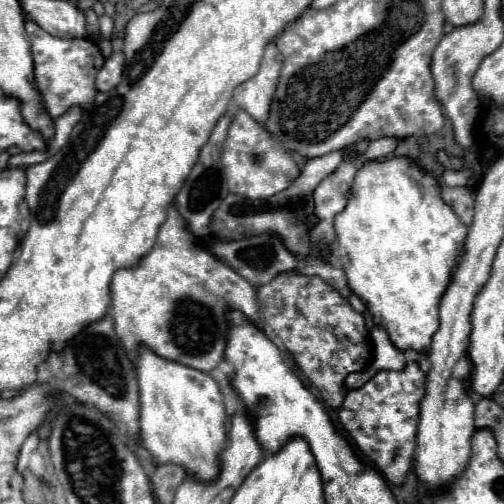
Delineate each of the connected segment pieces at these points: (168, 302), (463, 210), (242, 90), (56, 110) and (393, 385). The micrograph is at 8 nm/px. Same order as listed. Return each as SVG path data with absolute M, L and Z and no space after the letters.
M172 200L168 208L168 218L160 226L158 240L152 250L140 258L136 268L120 268L112 276L112 318L118 338L126 346L130 358L136 358L136 348L146 344L158 356L182 362L202 372L214 370L224 360L226 350L226 334L228 334L228 320L226 314L230 310L240 310L256 328L264 328L264 322L258 312L256 288L242 278L234 268L226 266L222 260L212 256L206 246L196 246L198 238L186 226L186 220L178 212L176 200Z
M442 186L442 200L456 212L456 216L462 220L462 224L470 226L474 216L474 196L468 188L446 188Z
M268 44L260 72L234 90L234 104L262 124L268 120L270 104L278 86L278 72L282 70L282 58L278 54L278 48L274 44Z
M26 20L26 32L30 36L32 44L32 58L34 58L34 80L36 88L42 94L44 110L50 114L52 120L66 114L72 106L78 106L82 110L90 110L94 104L94 98L98 94L96 90L96 74L104 64L100 48L90 40L62 40L46 34L34 20Z
M408 362L402 372L380 370L364 386L348 390L342 406L338 408L338 422L348 432L356 448L394 486L400 486L412 468L420 420L420 402L424 396L426 370L422 370L418 362Z

